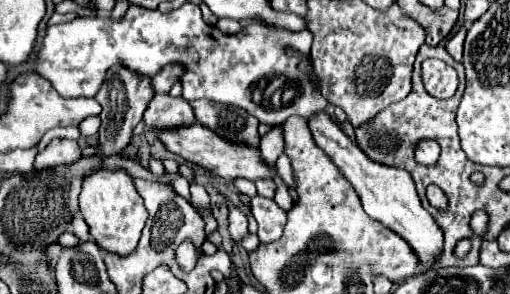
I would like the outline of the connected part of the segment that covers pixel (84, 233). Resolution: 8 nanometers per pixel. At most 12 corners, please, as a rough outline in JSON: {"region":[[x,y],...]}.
{"region":[[72,218],[72,232],[79,244],[91,240],[89,228],[80,218]]}

